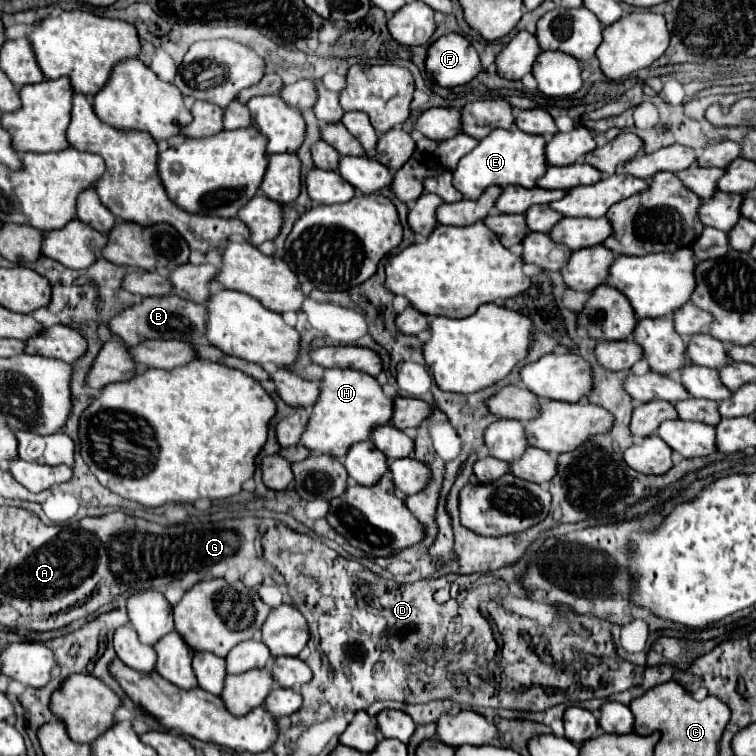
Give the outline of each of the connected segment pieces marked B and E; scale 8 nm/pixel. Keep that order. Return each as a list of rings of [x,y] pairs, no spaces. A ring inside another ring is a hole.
[[[175,294],[165,296],[147,296],[139,304],[123,308],[109,320],[109,330],[117,334],[127,346],[135,346],[143,340],[163,338],[163,340],[183,340],[189,344],[209,344],[205,338],[205,308],[203,304],[195,304],[183,300]]]
[[[495,128],[491,134],[487,134],[487,138],[479,140],[479,144],[465,154],[455,172],[453,172],[453,186],[469,200],[479,198],[479,194],[491,186],[509,186],[509,184],[517,184],[523,188],[533,188],[535,180],[541,178],[547,170],[547,160],[545,160],[545,138],[543,136],[533,136],[533,134],[525,134],[517,128],[511,130],[503,130],[503,128]]]

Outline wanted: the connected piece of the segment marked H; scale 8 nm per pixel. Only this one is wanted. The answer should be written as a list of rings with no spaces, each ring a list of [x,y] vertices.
[[[325,370],[321,378],[321,392],[313,404],[311,418],[301,436],[301,444],[313,454],[329,454],[341,458],[347,454],[349,446],[367,440],[375,426],[387,424],[393,416],[393,400],[387,398],[373,376],[357,370]]]

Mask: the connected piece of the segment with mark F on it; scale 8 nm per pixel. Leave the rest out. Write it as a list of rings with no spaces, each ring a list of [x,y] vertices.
[[[455,32],[445,34],[445,36],[441,36],[437,42],[433,42],[429,46],[429,52],[427,52],[427,72],[431,72],[435,82],[439,86],[443,86],[443,88],[469,84],[481,70],[483,68],[481,68],[481,60],[479,60],[477,50],[461,34],[455,34]]]

